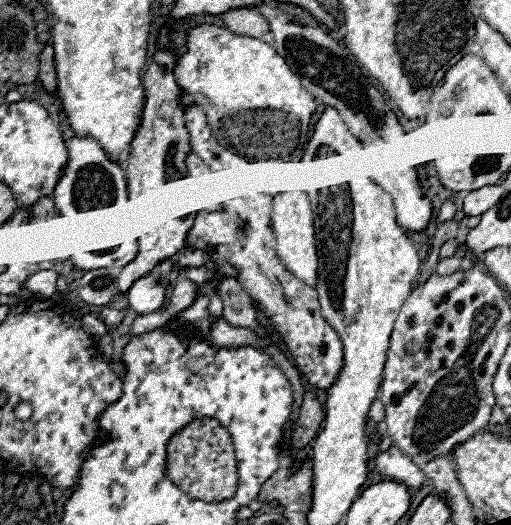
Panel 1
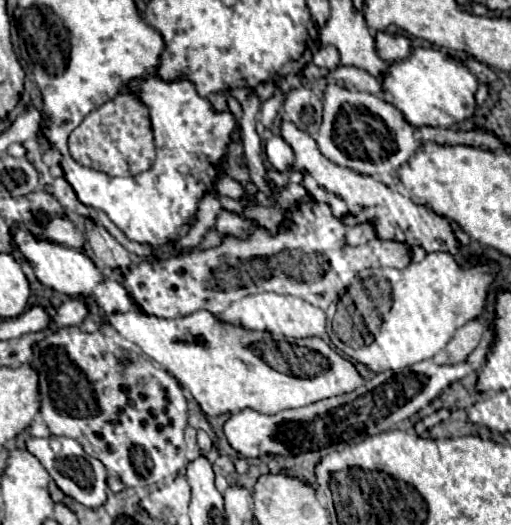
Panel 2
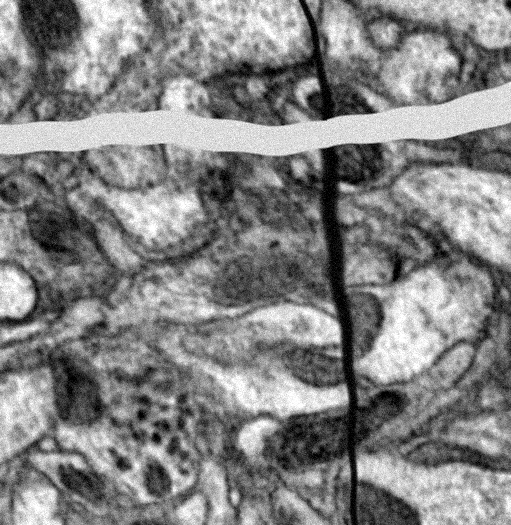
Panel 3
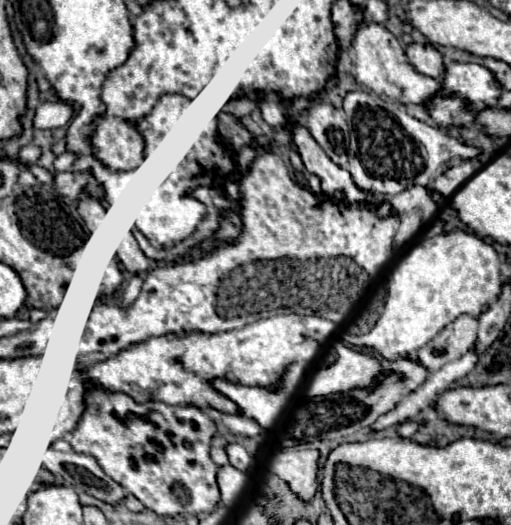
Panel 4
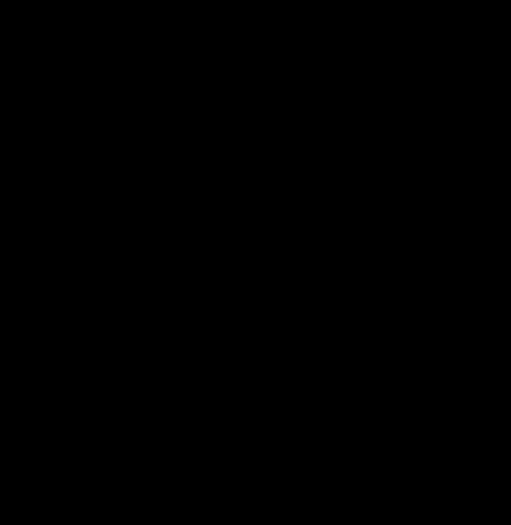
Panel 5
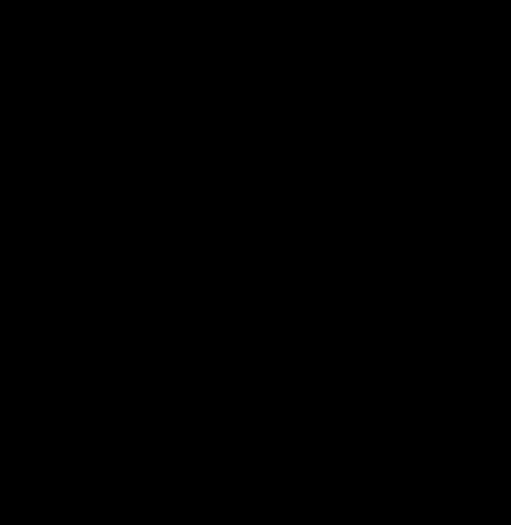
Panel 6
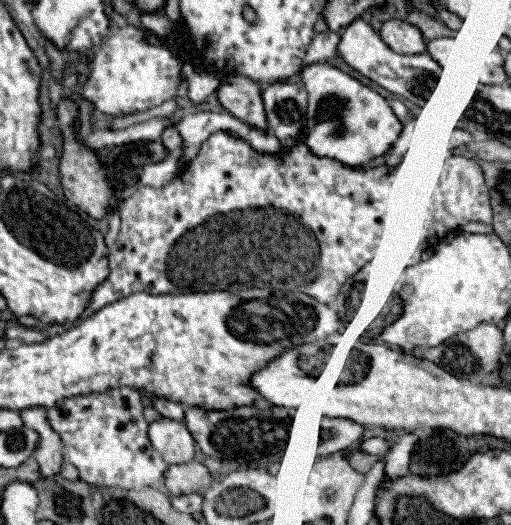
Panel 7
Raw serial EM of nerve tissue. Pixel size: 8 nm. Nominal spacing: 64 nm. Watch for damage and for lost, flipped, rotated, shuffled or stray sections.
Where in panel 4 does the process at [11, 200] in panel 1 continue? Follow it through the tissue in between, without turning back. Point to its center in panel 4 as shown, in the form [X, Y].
[428, 60]

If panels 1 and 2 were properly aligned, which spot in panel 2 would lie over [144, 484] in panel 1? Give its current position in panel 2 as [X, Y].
[117, 78]

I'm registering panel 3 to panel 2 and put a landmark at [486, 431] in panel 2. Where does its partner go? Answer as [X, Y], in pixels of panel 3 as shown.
[476, 454]

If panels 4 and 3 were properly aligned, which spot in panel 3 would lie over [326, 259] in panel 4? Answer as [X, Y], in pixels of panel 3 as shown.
[317, 247]

